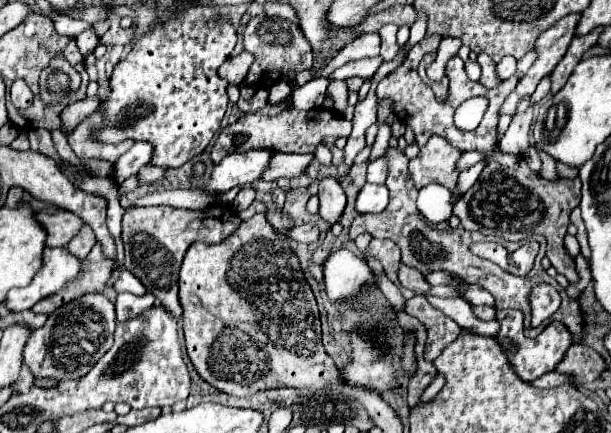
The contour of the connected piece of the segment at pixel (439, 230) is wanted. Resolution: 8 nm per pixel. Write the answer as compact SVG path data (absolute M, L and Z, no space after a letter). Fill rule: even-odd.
M388 146L380 158L384 158L388 162L388 180L386 180L386 186L390 190L390 202L378 214L366 214L366 218L360 218L358 216L352 222L352 226L350 226L350 238L352 240L358 234L362 234L362 232L370 232L374 238L388 238L388 240L392 240L402 250L402 262L404 264L410 264L412 268L420 270L422 274L430 274L434 270L446 270L446 272L452 272L456 276L462 276L462 280L468 280L468 282L474 282L474 284L484 286L496 298L496 304L500 308L516 308L516 310L522 310L524 315L524 334L529 338L536 338L551 321L560 320L560 322L564 322L570 328L570 332L572 332L572 336L576 340L582 340L582 334L584 334L584 314L582 314L582 308L580 308L578 300L570 298L566 294L565 289L558 284L555 278L548 276L546 270L540 264L540 260L544 256L544 248L546 248L546 238L544 236L538 236L540 252L536 256L534 268L526 276L514 276L514 274L502 270L500 266L490 264L490 260L478 258L478 256L474 256L470 252L470 246L474 242L484 240L482 234L468 232L462 226L458 226L454 230L448 222L432 224L430 220L426 220L418 212L418 208L416 208L418 190L414 188L414 184L410 182L410 176L408 176L408 158L406 158L406 154L398 146L396 148ZM540 284L554 286L560 292L562 302L560 308L554 312L554 317L544 321L539 327L532 329L532 326L530 326L530 294Z

